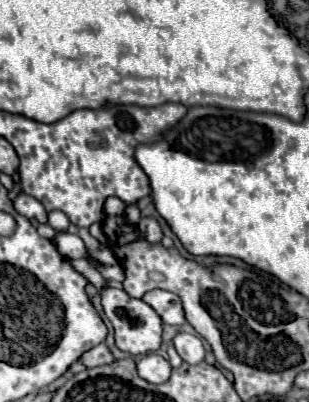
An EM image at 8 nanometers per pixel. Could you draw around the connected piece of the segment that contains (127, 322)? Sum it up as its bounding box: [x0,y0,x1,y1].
[101,287,163,355]

